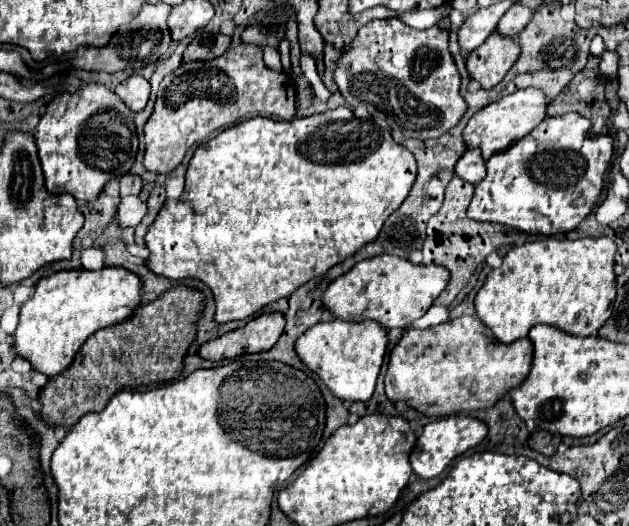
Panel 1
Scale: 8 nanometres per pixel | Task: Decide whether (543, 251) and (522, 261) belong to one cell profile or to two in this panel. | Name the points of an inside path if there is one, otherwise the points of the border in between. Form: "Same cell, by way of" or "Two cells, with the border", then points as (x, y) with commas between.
Same cell, by way of (533, 260)

